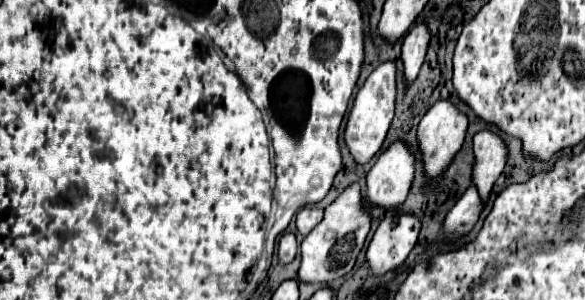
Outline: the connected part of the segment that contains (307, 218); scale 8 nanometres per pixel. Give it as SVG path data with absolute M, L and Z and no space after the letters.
M304 207L304 209L300 209L298 215L296 215L298 233L300 233L302 237L306 237L322 219L324 219L324 211L318 209L318 207L312 207L312 209L310 209L310 207Z

